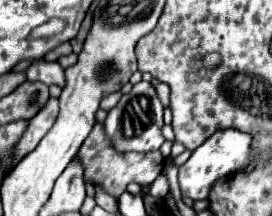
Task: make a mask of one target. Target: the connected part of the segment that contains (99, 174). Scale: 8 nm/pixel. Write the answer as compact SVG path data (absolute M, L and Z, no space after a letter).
M102 124L94 126L94 130L84 140L84 144L82 144L82 148L80 148L78 154L80 154L80 160L82 160L84 170L86 170L86 174L84 174L86 178L84 180L94 182L96 186L104 186L106 192L112 194L114 198L118 198L126 190L126 186L130 182L138 182L140 186L152 184L160 176L160 172L164 168L164 156L158 150L156 152L144 152L144 154L140 154L140 152L118 154L116 150L112 150L110 144L108 144L108 138L104 136Z

